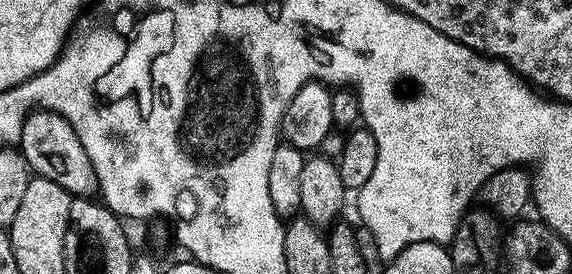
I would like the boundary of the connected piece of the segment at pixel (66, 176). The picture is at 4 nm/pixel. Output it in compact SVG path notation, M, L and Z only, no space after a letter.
M35 110L23 121L23 130L19 134L18 147L27 160L27 166L35 176L44 176L75 198L87 198L98 189L99 179L85 154L85 146L77 138L71 123L58 112Z

